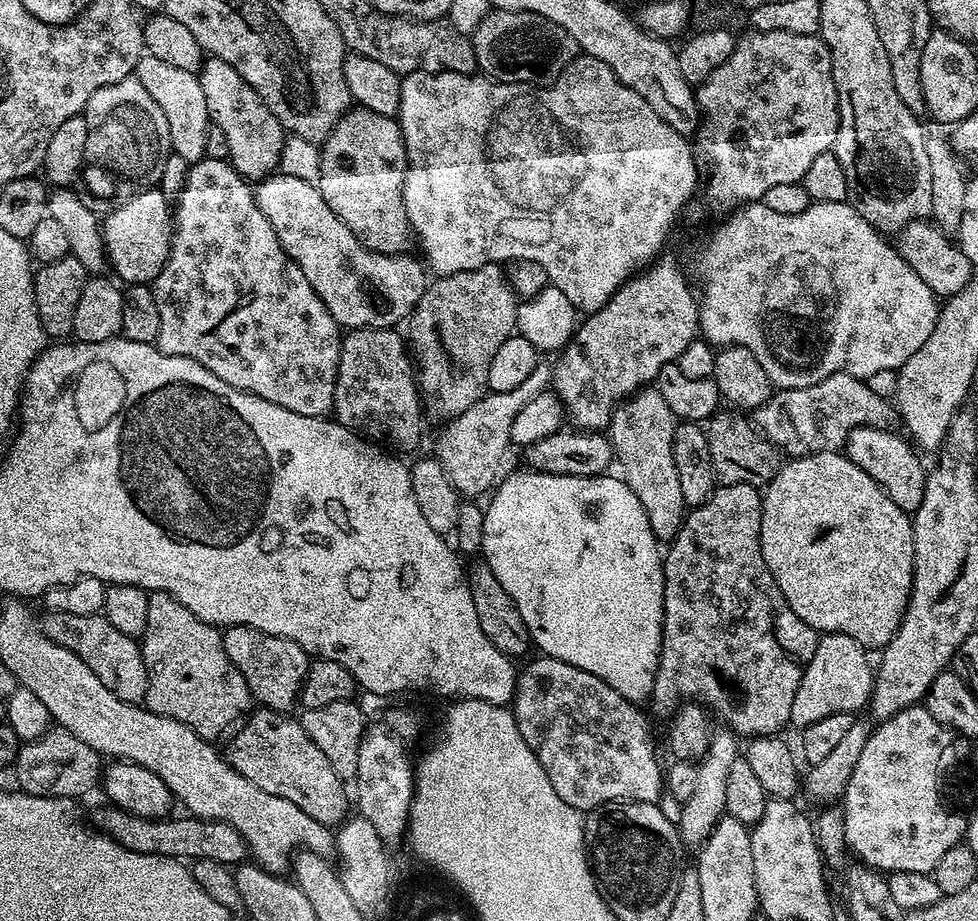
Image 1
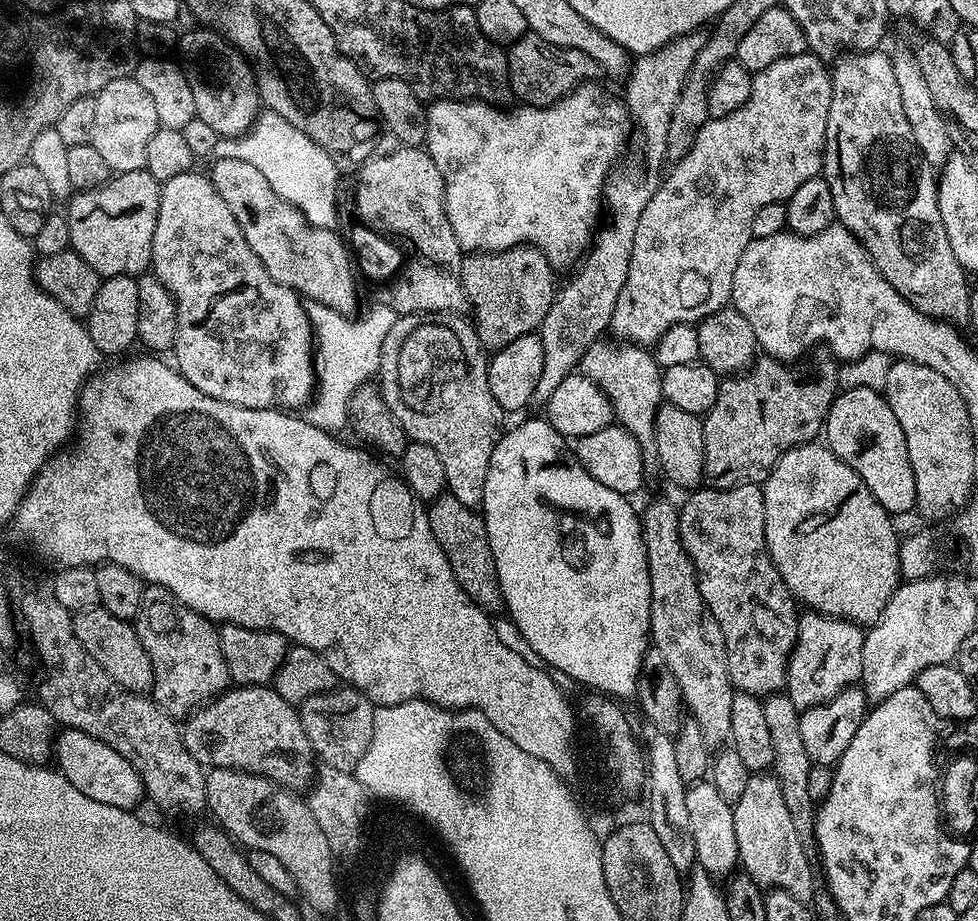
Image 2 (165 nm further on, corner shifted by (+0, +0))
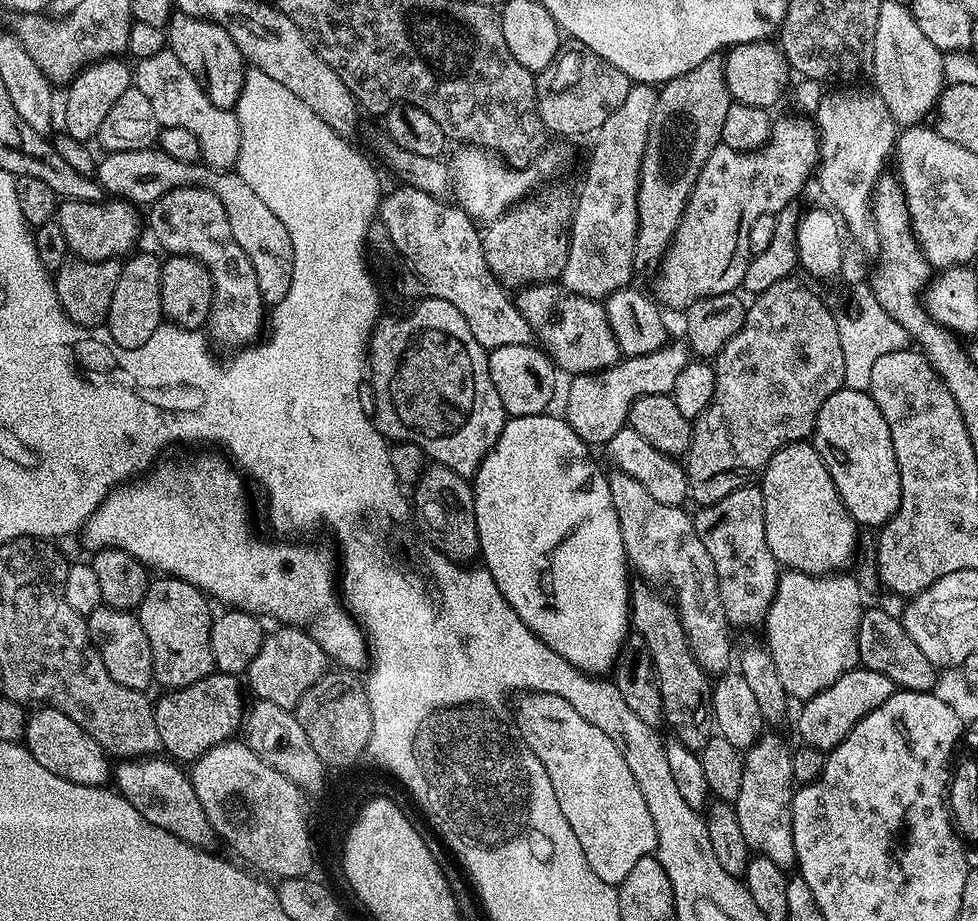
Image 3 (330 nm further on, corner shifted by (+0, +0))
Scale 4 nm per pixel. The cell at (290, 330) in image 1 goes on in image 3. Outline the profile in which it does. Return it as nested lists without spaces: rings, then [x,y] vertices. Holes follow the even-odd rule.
[[[171,188],[169,192],[162,194],[162,198],[155,200],[147,212],[147,227],[148,224],[152,227],[153,238],[165,248],[165,253],[192,256],[202,262],[206,270],[210,270],[212,305],[206,328],[211,339],[215,343],[217,340],[220,344],[236,344],[232,346],[253,343],[265,327],[266,305],[258,290],[258,278],[254,278],[254,266],[250,266],[250,258],[246,258],[246,250],[242,250],[238,242],[234,242],[230,218],[226,218],[222,202],[218,202],[215,194],[207,188]]]

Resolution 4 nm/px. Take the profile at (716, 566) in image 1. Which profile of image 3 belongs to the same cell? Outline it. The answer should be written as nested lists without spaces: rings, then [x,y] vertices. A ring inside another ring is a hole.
[[[759,487],[736,488],[730,494],[726,494],[726,498],[713,504],[703,505],[699,511],[700,513],[695,513],[694,523],[698,530],[698,538],[702,538],[702,546],[706,546],[706,554],[710,554],[710,558],[714,562],[718,590],[729,625],[736,626],[738,624],[744,628],[752,628],[755,624],[756,627],[763,625],[764,617],[767,616],[772,605],[782,568],[777,564],[774,554],[770,554],[770,546],[766,546],[764,503]]]

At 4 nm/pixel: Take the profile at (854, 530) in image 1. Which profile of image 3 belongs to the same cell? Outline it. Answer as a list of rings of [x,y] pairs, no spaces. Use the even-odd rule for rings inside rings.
[[[815,443],[779,448],[764,467],[758,484],[764,503],[766,546],[777,564],[793,572],[832,574],[844,570],[856,552],[858,525],[843,502]]]

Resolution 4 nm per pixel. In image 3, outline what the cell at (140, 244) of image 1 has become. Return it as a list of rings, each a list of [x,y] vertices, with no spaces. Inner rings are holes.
[[[105,198],[94,202],[64,200],[57,207],[54,219],[62,226],[68,251],[73,257],[81,260],[111,260],[127,257],[137,247],[135,244],[140,236],[142,216],[136,212],[139,212],[137,205],[121,198]]]

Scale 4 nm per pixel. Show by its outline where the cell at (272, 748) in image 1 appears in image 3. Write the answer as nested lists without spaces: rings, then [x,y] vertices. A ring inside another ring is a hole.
[[[213,671],[211,676],[204,676],[185,688],[165,691],[163,695],[164,697],[160,701],[157,699],[154,704],[158,738],[161,749],[173,761],[194,762],[208,748],[233,739],[241,731],[246,715],[245,693],[242,691],[241,681],[235,676]]]

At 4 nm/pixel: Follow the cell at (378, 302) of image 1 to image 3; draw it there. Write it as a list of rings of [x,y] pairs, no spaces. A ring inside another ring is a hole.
[[[153,146],[101,155],[94,176],[109,197],[121,198],[137,206],[150,206],[171,188],[207,188],[215,194],[218,202],[222,202],[222,210],[226,210],[226,218],[230,218],[234,242],[246,250],[246,258],[250,258],[250,266],[254,266],[254,278],[258,278],[258,290],[265,305],[275,306],[286,298],[292,277],[292,244],[288,241],[288,231],[270,211],[270,206],[246,186],[235,170],[217,170],[203,162],[178,162],[158,146]]]

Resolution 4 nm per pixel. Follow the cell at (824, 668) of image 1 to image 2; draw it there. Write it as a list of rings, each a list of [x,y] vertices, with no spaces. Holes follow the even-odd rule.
[[[805,611],[799,617],[800,625],[796,631],[796,649],[788,659],[788,683],[786,695],[798,709],[813,708],[822,702],[830,702],[842,690],[853,687],[862,674],[862,646],[864,632],[861,625],[850,620],[840,620],[837,616],[823,616],[820,612]]]

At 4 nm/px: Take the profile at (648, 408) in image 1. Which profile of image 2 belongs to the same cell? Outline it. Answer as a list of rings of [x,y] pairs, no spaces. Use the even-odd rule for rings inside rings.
[[[615,338],[595,340],[582,354],[578,365],[579,375],[590,378],[612,401],[612,414],[615,423],[625,428],[636,441],[644,455],[645,469],[652,470],[656,463],[656,411],[662,403],[660,385],[661,367],[655,355],[647,347],[638,344],[625,344]]]

